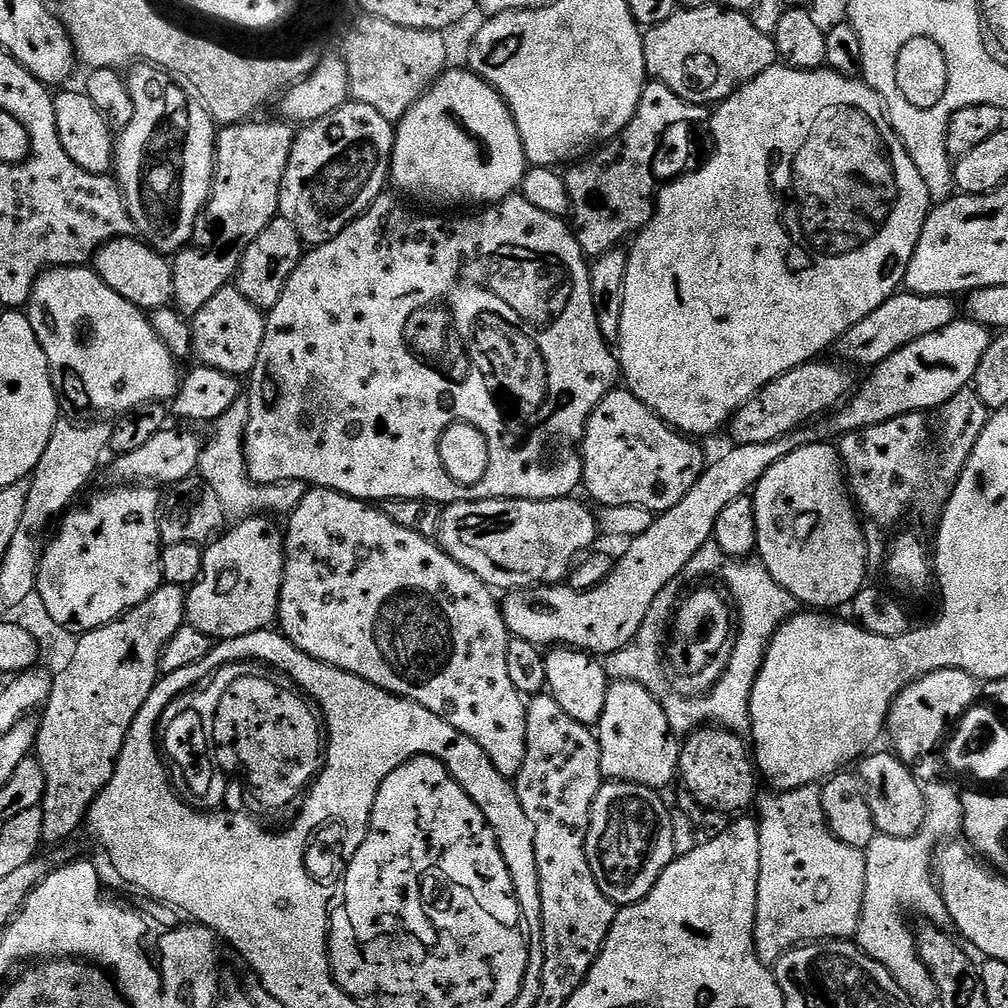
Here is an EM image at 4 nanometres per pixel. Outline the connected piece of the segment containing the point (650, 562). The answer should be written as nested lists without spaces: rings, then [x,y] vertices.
[[[957,318],[953,324],[946,326],[946,330],[926,334],[926,338],[918,338],[918,342],[910,342],[910,346],[902,346],[902,350],[898,350],[898,354],[890,354],[890,358],[875,365],[869,371],[872,373],[869,374],[868,381],[861,388],[859,385],[851,393],[847,403],[831,417],[831,419],[833,418],[832,424],[817,423],[815,426],[797,428],[796,431],[786,434],[774,442],[732,446],[732,449],[725,456],[718,457],[713,464],[711,461],[705,467],[698,482],[694,482],[694,486],[690,486],[686,498],[682,498],[682,502],[678,502],[678,506],[659,513],[644,533],[631,537],[627,541],[628,549],[625,550],[624,557],[613,563],[612,572],[597,588],[579,592],[577,588],[559,583],[509,591],[505,595],[508,597],[503,597],[502,600],[504,621],[509,633],[517,640],[525,640],[537,646],[548,644],[547,646],[579,648],[581,652],[591,652],[597,658],[612,656],[618,650],[622,650],[634,638],[634,634],[638,634],[638,626],[642,626],[642,621],[646,619],[646,613],[650,611],[650,605],[654,603],[654,598],[658,598],[662,589],[674,578],[678,578],[678,574],[682,574],[682,570],[688,567],[690,558],[694,558],[694,554],[698,554],[698,550],[702,550],[702,546],[706,546],[713,539],[712,531],[718,522],[718,514],[722,510],[726,510],[726,506],[730,506],[730,502],[734,502],[734,498],[749,495],[759,480],[764,477],[766,470],[770,470],[770,466],[795,457],[792,455],[799,448],[808,448],[811,444],[818,443],[819,440],[830,439],[835,432],[837,434],[857,432],[859,428],[878,426],[882,422],[905,416],[911,412],[927,413],[928,408],[932,408],[931,410],[942,408],[946,402],[950,402],[950,398],[954,398],[954,394],[958,394],[975,381],[978,366],[982,362],[986,350],[992,345],[993,339],[993,333],[989,329],[974,323],[973,320]]]

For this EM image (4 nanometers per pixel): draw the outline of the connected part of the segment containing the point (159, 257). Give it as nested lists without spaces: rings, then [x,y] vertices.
[[[123,236],[102,245],[94,257],[94,270],[114,290],[114,294],[122,294],[134,306],[151,310],[166,308],[173,303],[174,278],[172,265],[167,255],[156,252],[150,245],[139,238]]]

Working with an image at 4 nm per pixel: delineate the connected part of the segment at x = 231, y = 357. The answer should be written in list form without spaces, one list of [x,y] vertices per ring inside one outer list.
[[[235,286],[218,290],[218,294],[214,294],[214,298],[210,298],[210,302],[206,302],[206,306],[202,306],[202,310],[198,310],[196,315],[191,317],[192,356],[200,359],[197,361],[203,367],[222,370],[237,378],[247,377],[258,362],[258,350],[262,350],[265,319],[265,313],[256,308],[254,302],[250,302],[250,298],[246,298],[246,294],[242,294]]]

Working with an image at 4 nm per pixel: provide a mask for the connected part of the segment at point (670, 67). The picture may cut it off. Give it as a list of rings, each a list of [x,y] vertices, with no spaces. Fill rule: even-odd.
[[[730,8],[677,10],[666,22],[644,32],[644,57],[649,77],[691,104],[719,104],[777,63],[775,39],[769,33],[767,36],[750,17]]]

